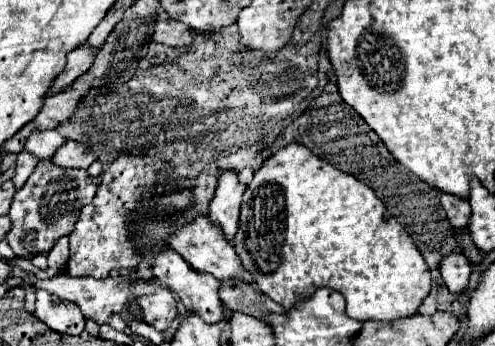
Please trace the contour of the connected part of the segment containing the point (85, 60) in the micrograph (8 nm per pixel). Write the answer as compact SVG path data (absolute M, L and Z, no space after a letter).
M80 44L78 48L74 48L72 52L68 52L68 64L64 68L64 72L56 78L56 82L52 84L50 88L50 94L58 94L62 92L64 88L68 88L78 76L82 76L84 72L88 72L88 68L92 66L94 62L94 56L96 52L92 50L90 44Z

